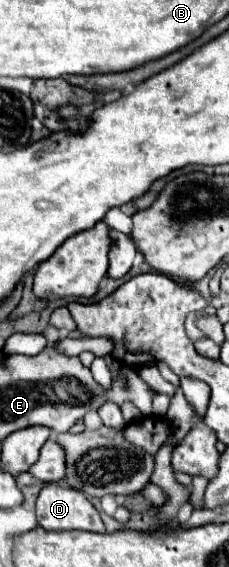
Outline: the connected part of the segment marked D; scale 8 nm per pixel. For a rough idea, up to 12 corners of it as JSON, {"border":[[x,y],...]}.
{"border":[[46,484],[36,502],[44,530],[104,532],[82,492]]}

